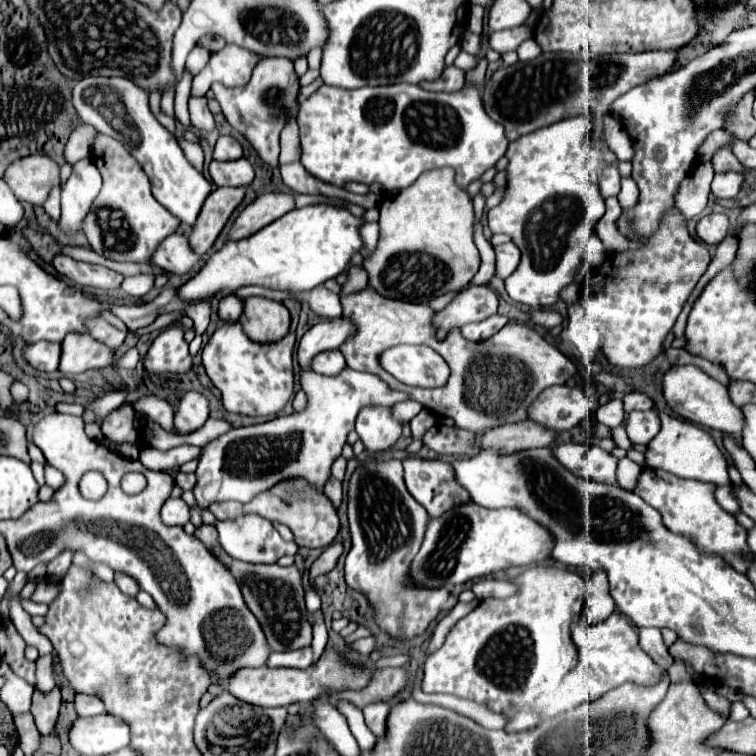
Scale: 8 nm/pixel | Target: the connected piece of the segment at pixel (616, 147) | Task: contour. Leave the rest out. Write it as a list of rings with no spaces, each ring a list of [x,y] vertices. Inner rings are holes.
[[[610,118],[606,122],[608,122],[606,128],[610,128],[608,130],[608,144],[610,144],[612,152],[616,154],[616,158],[620,162],[632,162],[634,150],[632,150],[632,144],[630,144],[630,138],[628,138],[624,126],[620,126],[620,122],[616,122],[614,118]]]

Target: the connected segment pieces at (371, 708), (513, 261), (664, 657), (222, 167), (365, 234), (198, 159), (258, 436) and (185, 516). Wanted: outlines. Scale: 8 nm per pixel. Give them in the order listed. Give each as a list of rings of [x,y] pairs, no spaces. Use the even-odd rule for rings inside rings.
[[[372,702],[372,704],[366,704],[366,706],[362,708],[364,718],[366,718],[366,724],[368,724],[368,728],[370,728],[376,736],[380,736],[380,734],[384,732],[388,710],[390,710],[390,704],[386,704],[386,702]]]
[[[506,242],[496,246],[494,252],[496,252],[496,274],[504,280],[516,270],[520,262],[520,250],[512,242]]]
[[[640,628],[638,634],[640,634],[640,646],[642,646],[642,650],[646,654],[650,654],[652,660],[660,662],[660,666],[664,666],[664,668],[668,668],[674,662],[672,656],[668,654],[664,642],[662,642],[660,630],[656,630],[656,628]]]
[[[246,158],[232,162],[210,162],[210,178],[216,186],[248,186],[254,180],[254,168]]]
[[[371,222],[370,224],[363,224],[359,233],[363,242],[364,248],[361,250],[362,256],[365,258],[371,252],[371,249],[374,249],[379,238],[379,226],[377,222]]]
[[[185,139],[179,140],[179,144],[190,164],[202,173],[204,167],[204,153],[201,146]]]
[[[348,366],[338,376],[322,376],[314,370],[302,370],[300,386],[306,390],[308,398],[308,406],[302,412],[276,416],[262,424],[230,428],[202,448],[188,444],[166,452],[142,448],[139,460],[146,468],[156,471],[176,469],[183,462],[198,460],[194,492],[198,504],[204,508],[212,502],[224,500],[250,502],[256,494],[292,478],[304,478],[310,486],[320,490],[330,478],[330,466],[340,456],[346,436],[354,430],[358,412],[366,406],[392,406],[400,400],[408,400],[404,392],[390,390],[390,386],[376,374],[356,372]]]
[[[170,498],[170,500],[162,506],[160,516],[162,516],[162,522],[168,524],[168,526],[170,526],[170,524],[172,524],[172,526],[184,526],[184,524],[190,520],[190,508],[188,508],[188,504],[186,504],[182,498],[178,498],[178,500]]]

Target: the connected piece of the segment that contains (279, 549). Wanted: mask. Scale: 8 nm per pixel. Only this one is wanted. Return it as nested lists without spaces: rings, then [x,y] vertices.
[[[242,516],[238,520],[224,520],[216,524],[218,534],[220,534],[220,544],[222,548],[236,560],[250,562],[250,564],[274,564],[278,562],[284,554],[296,554],[298,546],[296,542],[286,542],[282,536],[276,532],[272,522],[260,518],[260,516]]]

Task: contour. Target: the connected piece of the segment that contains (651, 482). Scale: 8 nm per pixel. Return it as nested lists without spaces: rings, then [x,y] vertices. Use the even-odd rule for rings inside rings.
[[[654,468],[642,470],[636,486],[632,488],[634,494],[638,494],[648,506],[660,512],[662,522],[668,530],[680,536],[688,536],[702,554],[718,556],[726,564],[736,568],[740,574],[746,574],[754,556],[746,542],[748,532],[736,522],[732,514],[720,508],[720,504],[714,498],[714,490],[716,490],[716,484],[712,482],[688,480],[688,478],[670,474],[666,470],[654,470]]]

